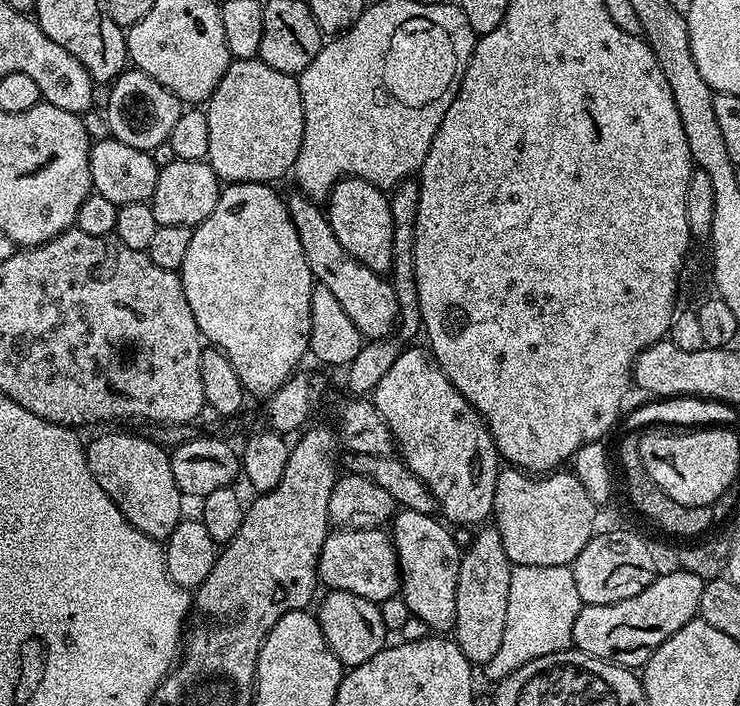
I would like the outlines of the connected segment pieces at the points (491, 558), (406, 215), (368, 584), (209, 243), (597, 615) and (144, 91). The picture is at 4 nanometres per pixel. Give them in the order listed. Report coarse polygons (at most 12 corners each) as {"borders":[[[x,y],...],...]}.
{"borders":[[[495,526],[460,557],[454,639],[473,666],[502,646],[510,574]],[[419,179],[390,192],[398,302],[394,335],[361,343],[346,365],[351,395],[375,393],[404,342],[422,332],[414,274]],[[383,527],[329,531],[316,570],[325,589],[380,605],[400,592]],[[228,184],[178,275],[245,393],[310,352],[285,197]],[[675,571],[583,605],[575,651],[633,670],[697,619],[705,580]],[[139,70],[107,92],[111,139],[168,143],[182,102]]]}

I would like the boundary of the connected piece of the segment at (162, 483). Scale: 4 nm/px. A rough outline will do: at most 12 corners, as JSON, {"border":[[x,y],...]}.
{"border":[[108,432],[86,444],[90,474],[124,517],[164,542],[182,493],[169,453]]}

